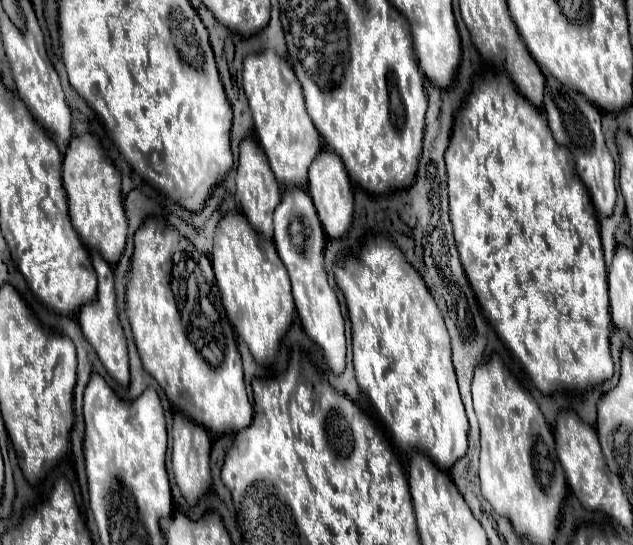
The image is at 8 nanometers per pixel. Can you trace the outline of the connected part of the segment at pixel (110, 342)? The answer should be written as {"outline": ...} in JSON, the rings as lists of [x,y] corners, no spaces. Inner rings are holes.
{"outline":[[[92,252],[92,266],[98,274],[98,298],[90,304],[84,304],[80,308],[78,314],[78,322],[82,326],[82,332],[86,336],[86,340],[92,344],[92,348],[96,350],[100,362],[104,364],[104,368],[108,370],[108,374],[122,386],[126,388],[130,382],[130,374],[128,374],[128,352],[126,352],[126,336],[122,330],[122,324],[118,320],[118,308],[116,308],[116,292],[114,292],[114,276],[112,276],[112,268],[110,264],[106,264],[106,260],[102,260],[102,256],[98,256],[98,252]]]}

